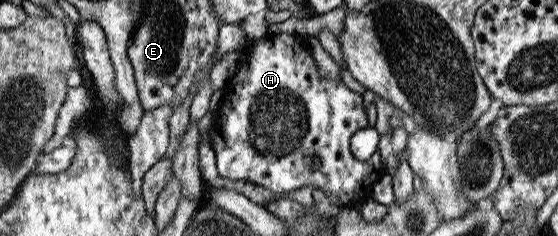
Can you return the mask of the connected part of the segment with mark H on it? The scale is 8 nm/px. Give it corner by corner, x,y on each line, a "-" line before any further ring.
273,29
259,37
243,53
232,79
221,89
223,102
214,113
217,120
215,138
209,132
210,144
215,151
215,166
223,178
244,180
261,186
279,196
291,198
304,186
312,186
331,194
346,206
365,203
367,193
373,191
375,182
385,173
381,155
377,152
365,161
357,160
351,153
351,138
355,132
368,128
367,108
363,108
359,93
351,91
343,81
327,81
319,74
310,52
303,48
291,34

